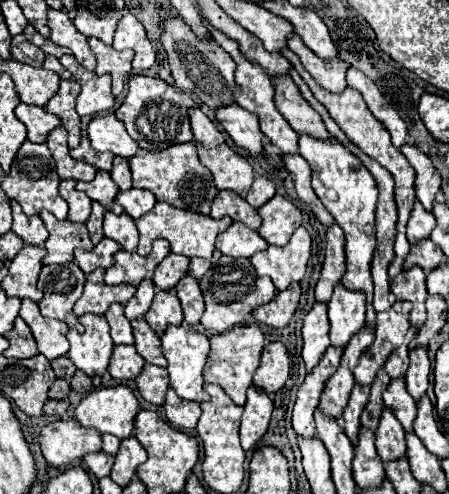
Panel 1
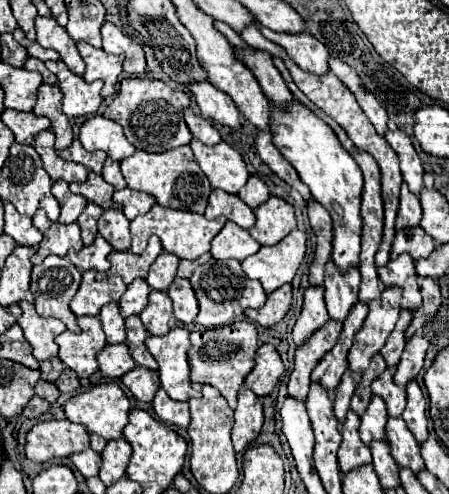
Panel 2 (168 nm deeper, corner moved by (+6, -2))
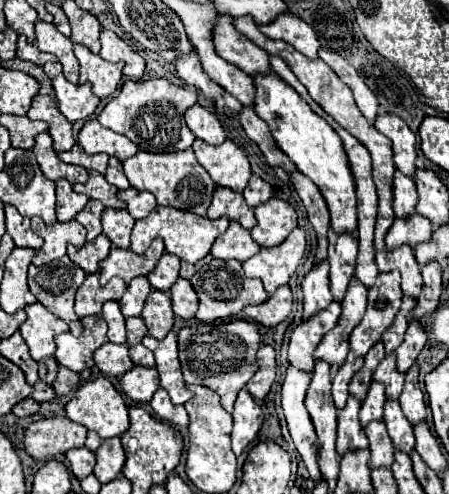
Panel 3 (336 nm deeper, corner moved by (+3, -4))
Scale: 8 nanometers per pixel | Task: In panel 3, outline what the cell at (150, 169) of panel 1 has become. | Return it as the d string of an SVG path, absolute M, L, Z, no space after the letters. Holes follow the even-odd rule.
M193 150L169 152L169 154L151 154L151 152L137 152L133 158L123 162L123 170L127 180L137 190L147 190L157 196L157 204L171 206L177 210L187 210L197 216L205 216L211 196L215 192L215 182L205 172L205 168L197 162Z

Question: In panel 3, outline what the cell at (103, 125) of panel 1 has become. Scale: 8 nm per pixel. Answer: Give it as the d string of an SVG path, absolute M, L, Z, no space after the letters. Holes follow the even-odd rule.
M87 120L79 132L79 146L87 154L105 152L115 156L117 160L127 160L137 154L137 146L123 134L115 134L113 130L101 126L97 120Z

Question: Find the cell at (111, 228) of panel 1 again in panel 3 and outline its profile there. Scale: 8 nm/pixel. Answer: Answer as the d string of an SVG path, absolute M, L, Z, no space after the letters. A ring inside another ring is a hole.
M103 210L103 232L117 248L129 248L129 236L133 230L135 218L127 210Z

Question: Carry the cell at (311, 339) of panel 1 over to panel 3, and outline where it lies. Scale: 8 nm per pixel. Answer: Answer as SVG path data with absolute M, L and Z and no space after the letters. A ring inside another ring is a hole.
M327 260L319 262L311 268L311 272L301 282L301 290L303 290L303 296L305 296L305 300L303 300L305 302L303 318L309 318L315 312L321 312L323 308L327 308L333 302L331 288L329 288Z

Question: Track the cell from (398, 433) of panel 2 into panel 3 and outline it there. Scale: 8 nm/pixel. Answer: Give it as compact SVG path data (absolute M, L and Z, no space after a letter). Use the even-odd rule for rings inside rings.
M387 400L385 402L385 424L387 432L393 440L393 446L405 454L409 454L415 448L415 436L413 436L413 426L407 422L407 418L401 412L401 406L397 400Z

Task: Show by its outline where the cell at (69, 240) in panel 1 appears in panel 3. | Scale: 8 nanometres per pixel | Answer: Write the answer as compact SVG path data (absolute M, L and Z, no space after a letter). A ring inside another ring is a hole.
M31 218L31 228L35 234L39 234L45 240L45 244L37 250L33 258L35 266L43 266L51 260L65 256L69 244L75 246L85 244L85 228L75 220L55 222L53 226L45 226L41 218Z

